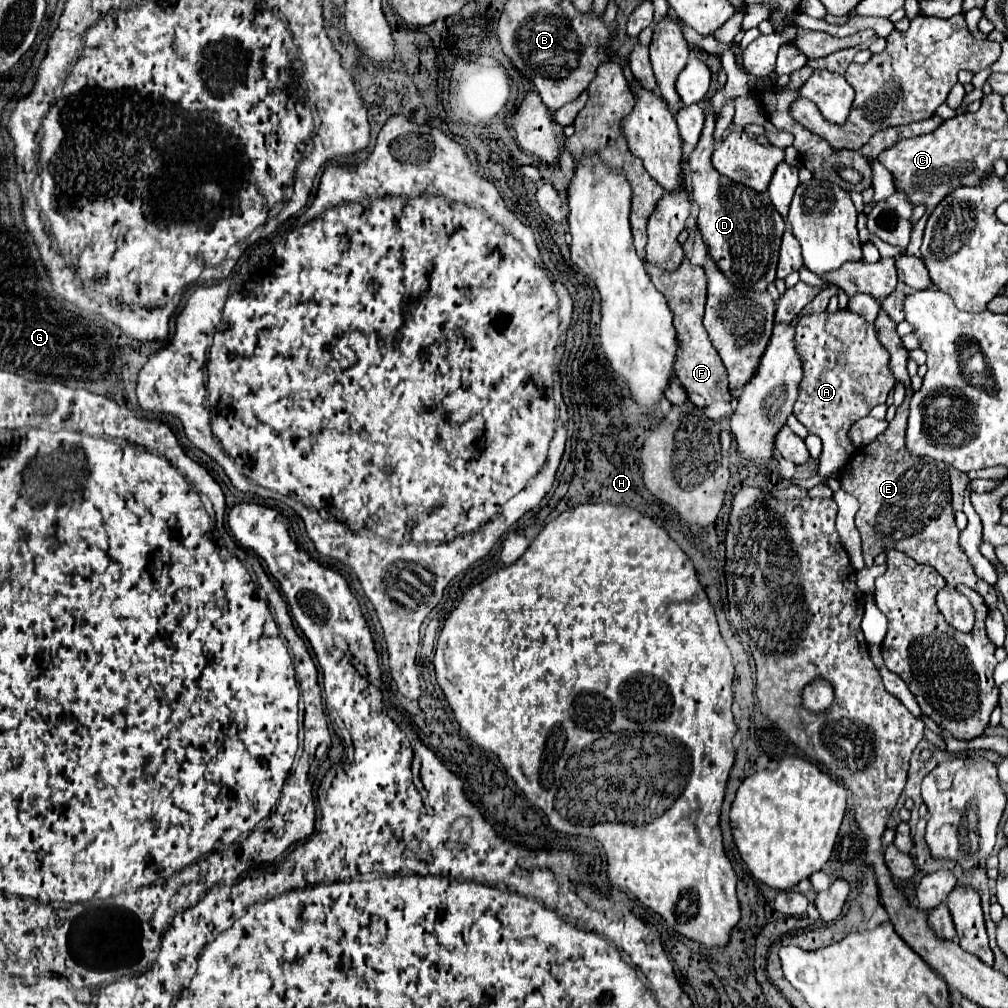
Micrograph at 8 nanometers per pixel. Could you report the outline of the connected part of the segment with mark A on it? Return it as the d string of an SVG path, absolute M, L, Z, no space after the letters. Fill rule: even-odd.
M838 310L836 314L822 312L822 314L802 316L796 324L794 342L796 342L796 352L800 356L800 362L802 362L802 380L798 384L798 400L794 402L794 416L808 428L808 432L820 436L822 444L824 444L822 454L820 454L820 470L818 470L818 474L824 482L810 488L808 496L810 498L830 498L834 492L830 490L826 480L830 476L834 476L838 470L842 470L842 466L846 466L846 460L850 460L850 456L854 454L854 444L848 438L850 426L858 418L868 416L868 412L874 406L884 404L886 396L894 388L896 380L894 380L894 376L890 376L890 370L886 368L886 364L888 364L886 350L878 344L874 324L868 324L862 316L858 316L850 310Z

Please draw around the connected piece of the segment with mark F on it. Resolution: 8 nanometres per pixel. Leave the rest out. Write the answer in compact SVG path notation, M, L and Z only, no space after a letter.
M684 256L682 264L668 272L662 268L656 268L654 264L646 262L646 272L650 274L650 280L654 286L666 296L670 310L674 312L674 324L678 330L678 338L682 346L682 352L678 354L678 382L686 388L688 394L698 394L704 398L704 404L710 406L712 402L724 400L730 402L730 390L728 390L728 374L726 368L712 346L704 326L702 326L702 316L704 316L704 304L706 304L706 274L702 266L692 266L690 260Z

